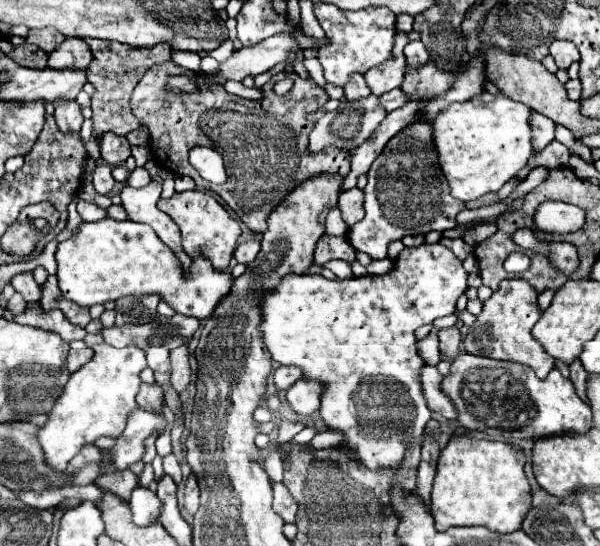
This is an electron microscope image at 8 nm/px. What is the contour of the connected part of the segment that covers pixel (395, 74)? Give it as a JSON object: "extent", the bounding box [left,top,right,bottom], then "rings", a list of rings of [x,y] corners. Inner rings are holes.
{"extent":[364,31,409,95],"rings":[[[397,31],[392,50],[392,63],[372,67],[364,74],[365,81],[374,95],[382,95],[386,91],[392,91],[392,89],[400,87],[400,83],[404,81],[406,61],[404,61],[403,50],[409,42],[407,33]]]}

